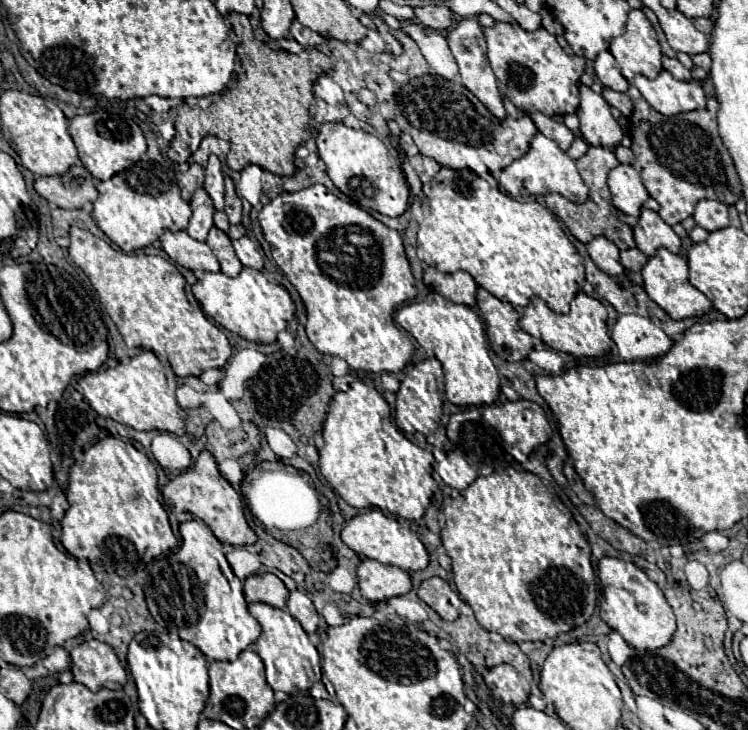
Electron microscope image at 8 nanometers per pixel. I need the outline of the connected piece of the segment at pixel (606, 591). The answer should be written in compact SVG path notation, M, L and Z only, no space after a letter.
M602 558L598 562L598 578L602 586L600 618L632 648L662 648L672 640L676 632L674 612L666 602L664 592L640 568L620 558Z

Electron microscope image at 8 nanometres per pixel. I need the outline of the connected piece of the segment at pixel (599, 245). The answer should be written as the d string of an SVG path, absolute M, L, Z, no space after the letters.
M596 236L592 242L586 244L588 248L588 254L592 258L592 262L604 272L604 274L610 274L610 276L618 276L624 272L624 266L620 264L620 258L618 258L618 246L610 240L606 240L604 236Z

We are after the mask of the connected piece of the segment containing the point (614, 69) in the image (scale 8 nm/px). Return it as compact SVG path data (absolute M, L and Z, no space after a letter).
M600 52L596 62L594 62L594 70L598 80L606 86L612 88L616 92L626 92L628 90L628 80L620 74L620 68L616 66L616 60L612 58L610 52Z

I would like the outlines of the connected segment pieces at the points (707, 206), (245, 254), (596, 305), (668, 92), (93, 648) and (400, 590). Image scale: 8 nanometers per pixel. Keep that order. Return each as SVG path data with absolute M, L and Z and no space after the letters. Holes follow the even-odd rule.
M700 200L694 210L694 220L708 232L728 226L728 206L720 200Z
M242 236L240 240L234 240L232 246L234 246L234 250L236 250L236 254L238 254L238 258L240 258L240 262L244 266L256 268L256 270L264 268L264 260L262 260L262 256L258 252L258 246L250 238Z
M586 292L576 294L576 298L570 302L570 314L556 314L550 310L540 298L532 298L530 304L526 306L524 316L520 319L520 327L534 337L540 338L542 332L542 342L548 344L554 350L560 350L572 356L604 356L610 352L612 338L608 334L608 312L604 304ZM526 310L530 312L526 316ZM534 316L534 318L532 318Z
M662 70L654 80L636 76L634 86L646 102L664 116L702 110L708 100L700 80L676 80L668 70Z
M88 640L72 648L72 674L74 680L88 686L92 692L100 688L120 690L126 684L126 670L110 646Z
M370 558L362 560L358 566L358 586L362 590L362 596L370 602L388 600L412 590L408 572Z

